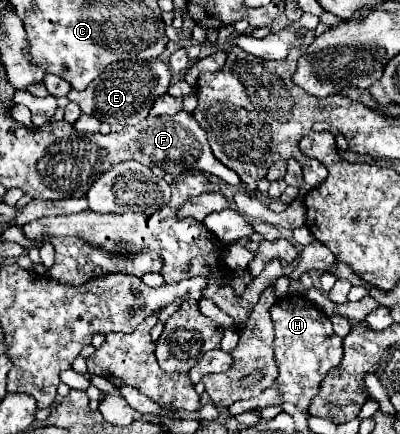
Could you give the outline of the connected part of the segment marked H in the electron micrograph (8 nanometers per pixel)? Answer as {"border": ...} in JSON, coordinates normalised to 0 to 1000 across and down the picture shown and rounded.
{"border":[[[715,682],[695,687],[695,696],[675,714],[680,742],[685,742],[685,820],[695,834],[695,871],[690,885],[665,894],[645,917],[630,922],[605,922],[585,926],[570,949],[605,954],[620,949],[625,940],[660,940],[660,935],[690,935],[725,926],[745,945],[765,949],[800,903],[800,880],[815,871],[815,862],[840,848],[858,825],[858,779],[840,774],[830,760],[825,733],[775,700],[760,682]]]}

